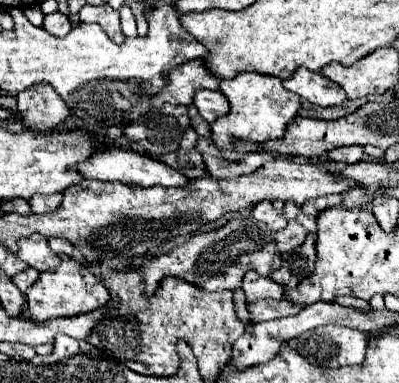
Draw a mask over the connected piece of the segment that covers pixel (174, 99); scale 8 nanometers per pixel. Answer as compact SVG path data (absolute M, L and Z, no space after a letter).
M199 58L185 62L183 66L177 66L169 72L169 84L165 86L165 90L161 90L161 94L157 94L157 98L153 98L153 106L161 106L163 102L189 106L193 104L193 94L201 88L219 90L219 80Z

